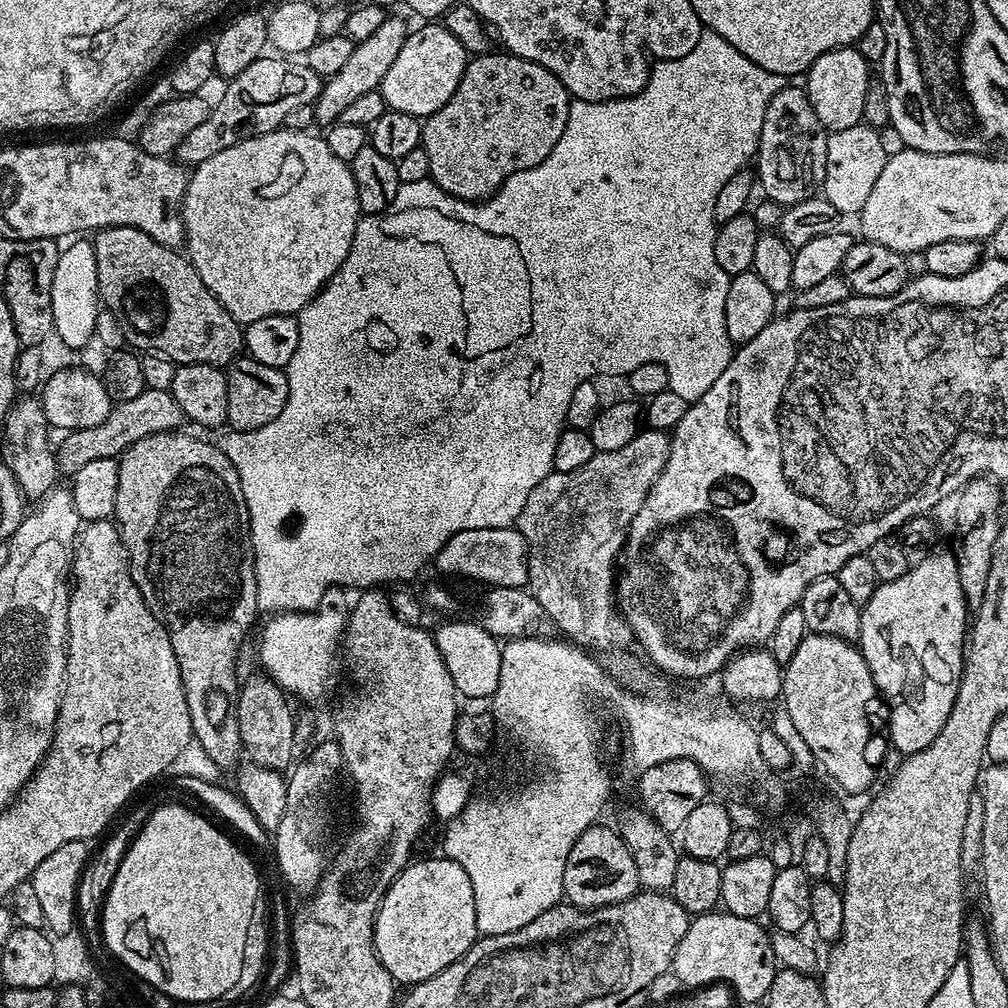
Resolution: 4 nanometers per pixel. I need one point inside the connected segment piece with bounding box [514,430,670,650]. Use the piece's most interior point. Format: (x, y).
(576, 523)

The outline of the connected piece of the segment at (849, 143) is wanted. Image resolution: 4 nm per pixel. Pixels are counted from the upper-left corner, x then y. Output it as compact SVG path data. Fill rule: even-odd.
M861 122L849 129L829 133L827 138L826 174L822 194L842 216L857 215L864 208L888 155L881 142L881 133Z

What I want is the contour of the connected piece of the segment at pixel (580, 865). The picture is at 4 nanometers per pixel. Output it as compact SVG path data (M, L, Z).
M597 822L574 842L570 858L566 858L566 874L562 874L564 900L576 910L591 910L607 904L621 904L641 891L638 870L626 842L615 827L603 828Z

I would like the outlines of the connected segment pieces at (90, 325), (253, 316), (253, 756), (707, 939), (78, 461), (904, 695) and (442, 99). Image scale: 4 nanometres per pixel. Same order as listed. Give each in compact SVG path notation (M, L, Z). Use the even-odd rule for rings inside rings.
M86 238L71 241L60 251L54 268L51 286L51 313L55 335L70 348L82 348L95 337L95 324L98 311L102 308L98 290L97 256L95 245Z
M283 126L275 128L254 138L246 138L227 150L221 150L214 154L214 158L206 158L197 168L191 169L184 195L184 207L180 213L184 219L184 244L186 255L198 270L202 282L222 302L222 306L241 326L247 326L250 322L258 322L258 318L270 318L271 316L296 316L313 300L317 294L328 285L333 274L346 262L346 254L350 254L350 246L354 242L356 227L361 218L360 203L358 202L358 186L354 182L354 174L349 161L330 154L330 146L324 141L323 135L309 130L299 132L293 128Z
M259 675L250 677L245 684L243 681L238 688L236 717L238 718L240 742L251 763L283 773L293 763L296 716L291 706L288 705L289 697L284 689L278 687L271 676Z
M723 910L695 917L682 942L678 942L671 971L676 972L684 986L693 990L723 982L739 999L741 996L744 1000L763 1001L776 977L778 963L771 949L769 933L760 923L759 919L738 918Z
M145 388L138 398L130 398L130 402L122 402L113 407L109 417L104 422L89 429L69 431L64 441L59 441L55 449L56 466L65 477L71 478L82 466L89 462L95 462L97 458L110 458L116 460L134 442L142 442L150 434L162 434L163 432L175 432L185 423L184 412L174 402L171 391L154 390Z
M955 563L919 564L896 580L877 583L874 594L860 610L858 647L876 683L877 693L884 695L888 703L888 736L904 756L926 750L926 746L938 738L938 730L942 730L958 694L960 675L964 673L966 635L970 630L970 608L960 593ZM944 580L950 580L948 588L952 593L949 596L936 593Z
M424 22L419 26L421 28L413 27L406 42L402 42L402 51L391 64L386 78L382 78L378 91L391 111L427 118L446 106L450 94L458 90L470 53L458 38L454 38L454 34L450 34L450 30L444 28L443 23Z

